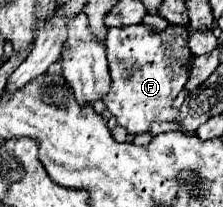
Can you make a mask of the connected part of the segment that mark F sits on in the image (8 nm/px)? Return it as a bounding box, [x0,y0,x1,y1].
[102,26,190,134]

